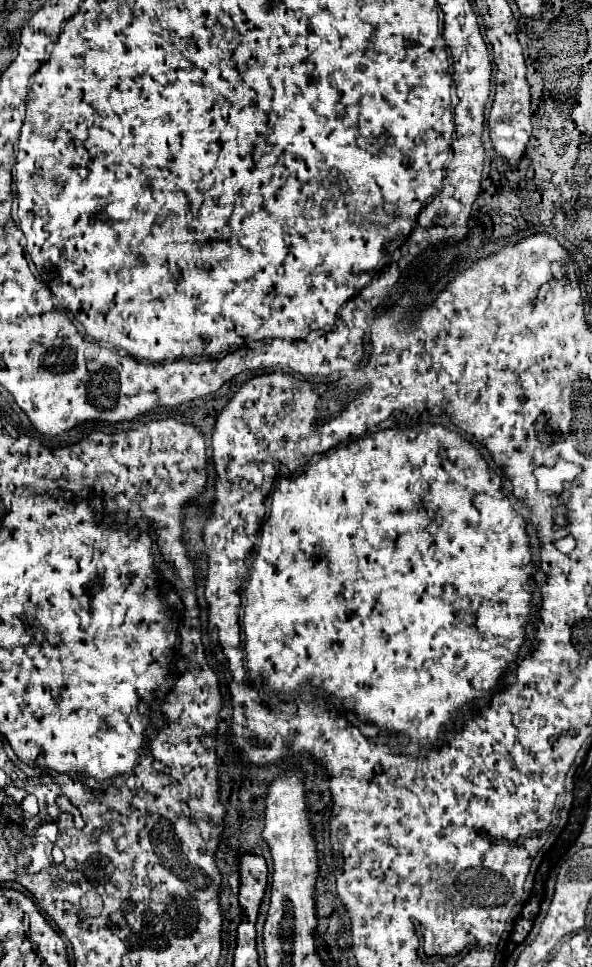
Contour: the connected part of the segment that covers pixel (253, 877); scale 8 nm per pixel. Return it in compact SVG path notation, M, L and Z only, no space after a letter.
M244 854L240 866L240 906L244 914L258 914L268 882L266 862L260 856Z

